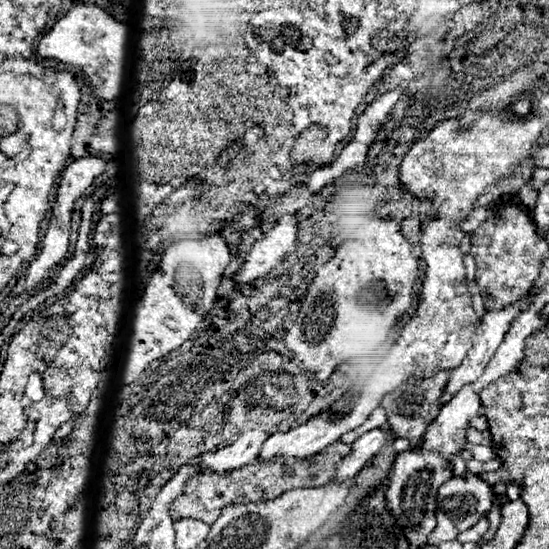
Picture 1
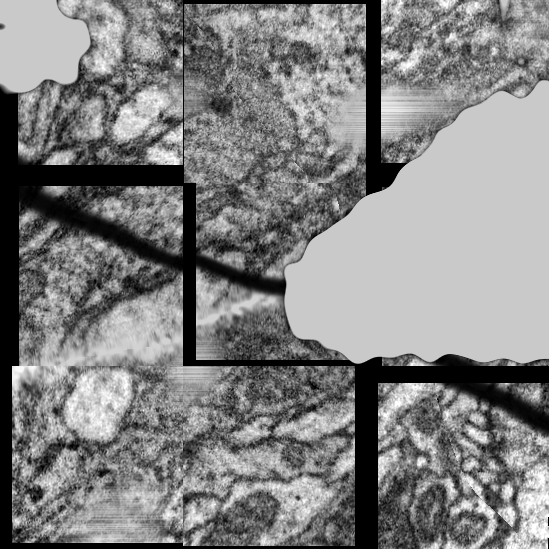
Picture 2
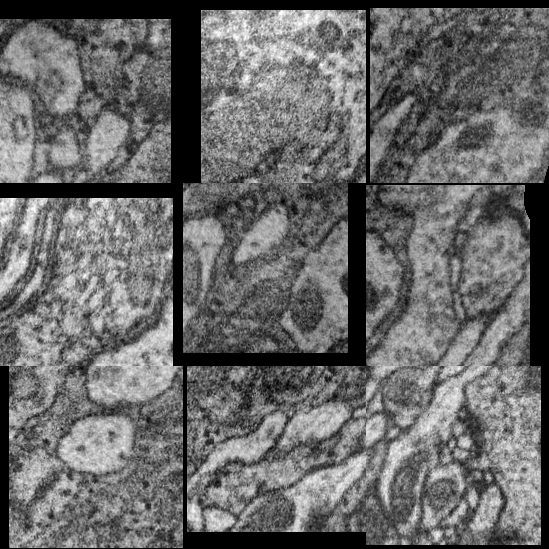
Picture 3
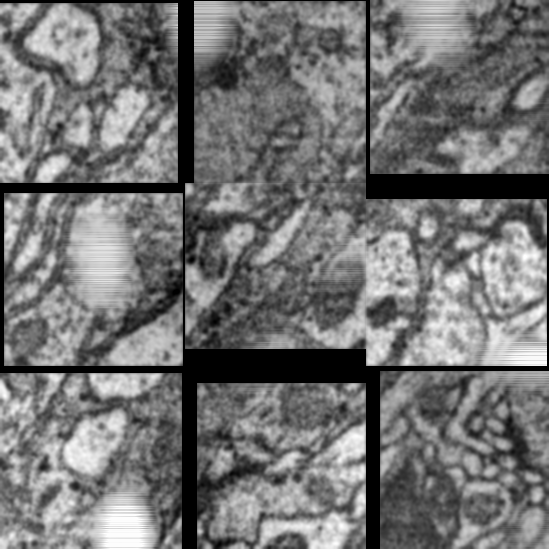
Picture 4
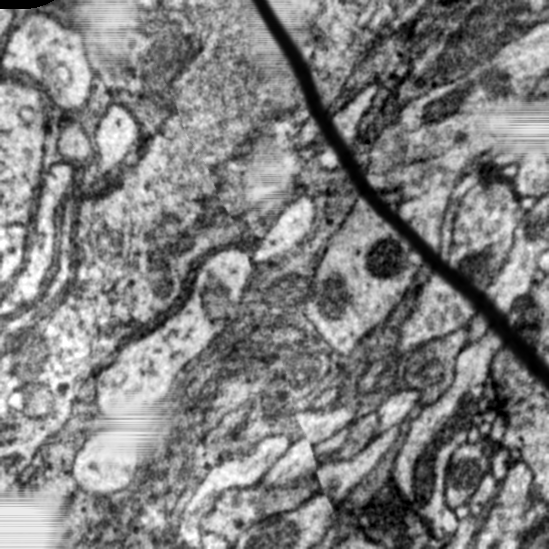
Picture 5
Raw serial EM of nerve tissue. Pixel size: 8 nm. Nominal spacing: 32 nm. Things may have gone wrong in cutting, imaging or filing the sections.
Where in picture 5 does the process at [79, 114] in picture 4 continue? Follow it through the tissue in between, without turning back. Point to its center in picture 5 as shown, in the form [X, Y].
[75, 145]

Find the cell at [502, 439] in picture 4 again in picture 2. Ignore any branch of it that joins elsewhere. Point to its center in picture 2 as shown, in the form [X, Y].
[482, 437]

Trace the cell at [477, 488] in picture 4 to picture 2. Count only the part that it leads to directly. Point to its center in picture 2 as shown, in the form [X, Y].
[471, 523]

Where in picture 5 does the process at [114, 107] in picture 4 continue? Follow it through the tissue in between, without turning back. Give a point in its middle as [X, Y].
[118, 131]

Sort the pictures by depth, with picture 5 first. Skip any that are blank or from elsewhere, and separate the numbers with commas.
5, 3, 1, 2, 4

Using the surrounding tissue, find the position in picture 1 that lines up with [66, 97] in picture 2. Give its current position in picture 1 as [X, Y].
[83, 112]

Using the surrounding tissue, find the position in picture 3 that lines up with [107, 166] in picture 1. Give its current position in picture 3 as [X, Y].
[63, 178]

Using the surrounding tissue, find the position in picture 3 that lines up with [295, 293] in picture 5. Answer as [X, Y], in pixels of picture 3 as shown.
[273, 303]

